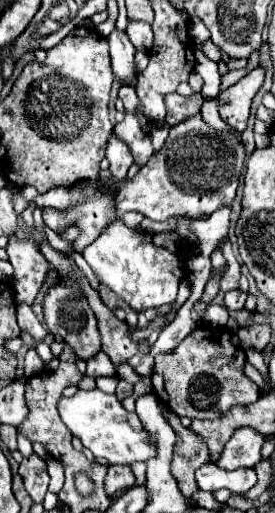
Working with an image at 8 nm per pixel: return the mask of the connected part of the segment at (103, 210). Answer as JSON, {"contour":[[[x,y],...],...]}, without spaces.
{"contour":[[[87,189],[89,199],[83,205],[75,205],[71,209],[45,209],[43,211],[43,219],[45,225],[49,225],[49,229],[53,229],[55,233],[61,233],[65,227],[69,225],[77,225],[81,229],[81,237],[73,243],[75,251],[83,251],[85,245],[93,243],[93,239],[97,239],[97,235],[111,223],[117,219],[115,211],[113,211],[113,195],[112,193],[95,193],[91,189]]]}

